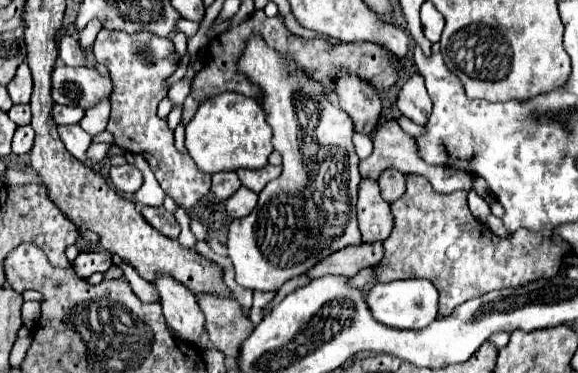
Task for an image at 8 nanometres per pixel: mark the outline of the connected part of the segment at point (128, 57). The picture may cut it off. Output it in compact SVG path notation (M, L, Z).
M102 29L98 33L98 37L96 37L96 41L94 41L92 51L94 51L96 61L106 65L106 69L110 71L110 79L112 79L112 85L114 85L114 91L112 91L112 97L110 97L112 99L112 113L110 113L110 121L108 121L108 127L106 127L106 131L110 131L114 135L114 145L124 147L130 153L144 155L144 159L150 163L160 187L164 189L164 193L168 197L172 197L178 207L190 212L190 209L196 205L196 201L210 191L210 175L202 173L188 155L182 155L182 153L176 151L174 135L168 131L166 121L156 117L156 107L166 97L164 81L166 81L166 77L170 77L176 71L178 55L174 51L172 41L170 39L162 39L158 35L152 35L152 33L128 35L124 31Z

